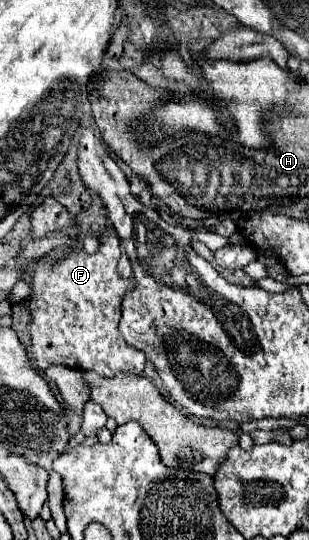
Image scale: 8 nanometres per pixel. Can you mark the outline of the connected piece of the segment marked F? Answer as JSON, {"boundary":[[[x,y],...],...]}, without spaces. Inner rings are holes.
{"boundary":[[[107,227],[99,239],[95,255],[87,255],[81,247],[63,247],[71,255],[47,263],[35,259],[21,269],[21,281],[29,283],[29,335],[31,335],[31,363],[43,371],[55,363],[95,371],[101,377],[115,377],[117,373],[141,375],[145,367],[145,355],[129,347],[117,331],[121,319],[121,299],[125,291],[135,287],[133,279],[121,279],[117,275],[117,261],[121,257],[121,245],[113,227]]]}

